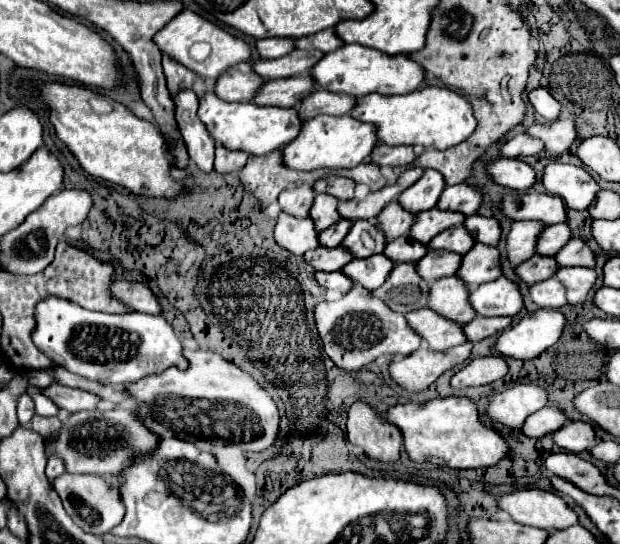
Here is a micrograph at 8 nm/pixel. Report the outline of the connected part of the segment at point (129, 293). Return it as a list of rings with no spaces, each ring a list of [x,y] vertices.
[[[115,281],[111,285],[111,297],[125,303],[125,307],[141,313],[161,313],[159,303],[155,301],[151,289],[145,283],[129,283],[129,281]]]

